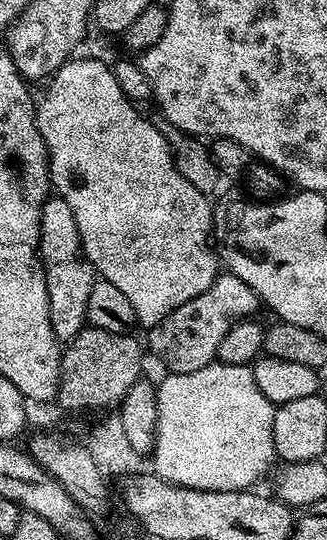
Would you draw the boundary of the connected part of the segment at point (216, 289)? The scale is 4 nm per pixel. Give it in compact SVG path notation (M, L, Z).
M228 271L222 272L213 280L211 287L203 291L203 295L197 295L195 299L183 303L183 307L175 307L175 311L171 311L167 319L163 319L155 328L148 330L148 352L150 349L166 365L169 373L199 371L203 367L214 364L219 343L223 343L223 335L227 335L237 322L252 318L256 314L253 313L256 309L259 309L259 302L251 291L251 287L247 287L247 283L243 283L243 279L239 279L235 274Z

